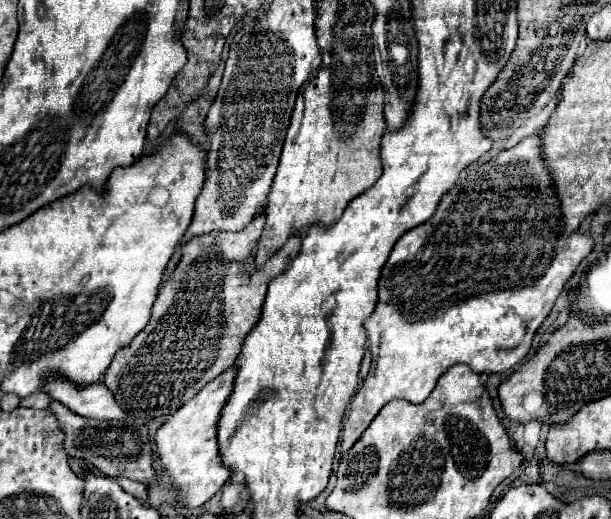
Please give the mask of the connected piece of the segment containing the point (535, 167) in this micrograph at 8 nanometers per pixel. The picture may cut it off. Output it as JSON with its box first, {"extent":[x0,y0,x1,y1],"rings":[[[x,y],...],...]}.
{"extent":[342,135,594,451],"rings":[[[534,135],[526,137],[524,141],[520,141],[518,145],[502,151],[498,157],[486,161],[486,163],[476,163],[468,169],[464,169],[460,173],[458,185],[454,185],[448,193],[442,195],[440,205],[436,209],[436,213],[422,225],[406,231],[394,245],[386,265],[382,267],[380,273],[380,281],[378,281],[378,303],[374,313],[364,321],[364,329],[368,333],[368,341],[370,341],[370,351],[372,351],[372,371],[364,377],[362,385],[356,389],[352,401],[348,403],[346,413],[342,415],[342,451],[348,451],[358,439],[360,435],[366,431],[366,427],[372,423],[372,419],[378,415],[378,411],[390,403],[392,399],[406,399],[410,403],[422,403],[430,391],[434,389],[438,377],[452,365],[456,363],[466,363],[470,365],[472,371],[476,371],[478,375],[482,373],[504,373],[508,371],[512,365],[520,363],[526,353],[530,351],[530,343],[532,337],[536,333],[536,329],[542,325],[542,321],[548,317],[548,313],[554,307],[556,297],[560,295],[560,291],[564,289],[564,283],[572,277],[572,273],[576,271],[576,267],[580,265],[580,261],[592,251],[594,241],[576,231],[572,233],[572,237],[560,237],[562,227],[560,227],[560,209],[558,209],[558,201],[556,201],[556,193],[552,189],[552,179],[548,175],[546,169],[542,169],[542,161],[540,161],[540,141]]]}

